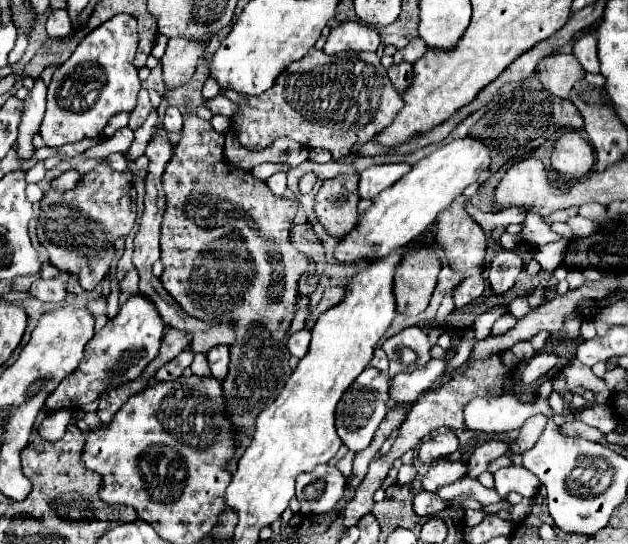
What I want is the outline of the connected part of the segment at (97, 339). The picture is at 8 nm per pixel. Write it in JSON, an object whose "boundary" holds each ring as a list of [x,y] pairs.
{"boundary":[[[142,294],[130,296],[116,314],[114,320],[110,320],[94,338],[88,342],[88,348],[84,352],[84,360],[80,362],[78,370],[70,376],[66,376],[58,388],[48,396],[46,408],[48,410],[60,410],[60,408],[76,408],[82,404],[88,404],[96,400],[108,386],[118,386],[128,380],[134,380],[142,374],[148,362],[152,362],[158,354],[160,340],[164,336],[164,320],[160,320],[160,314],[156,312],[156,306]]]}

